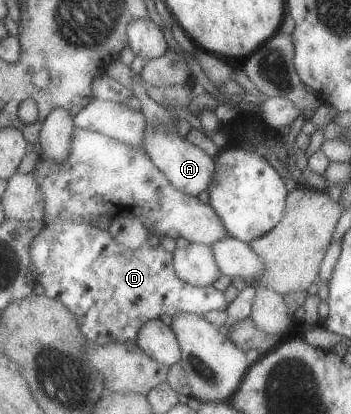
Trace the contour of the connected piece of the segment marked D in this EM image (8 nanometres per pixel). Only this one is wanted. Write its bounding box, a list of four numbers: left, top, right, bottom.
[30,221,228,345]

